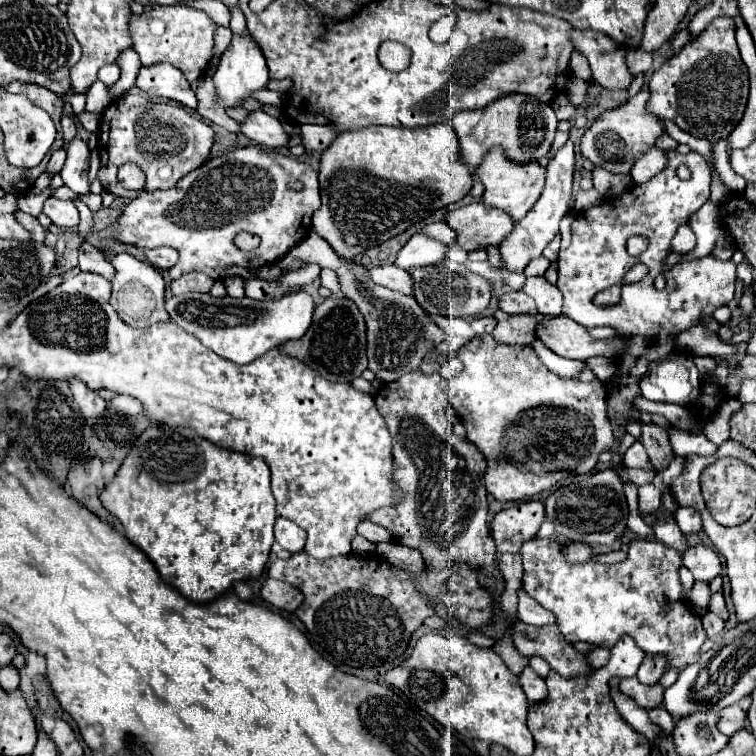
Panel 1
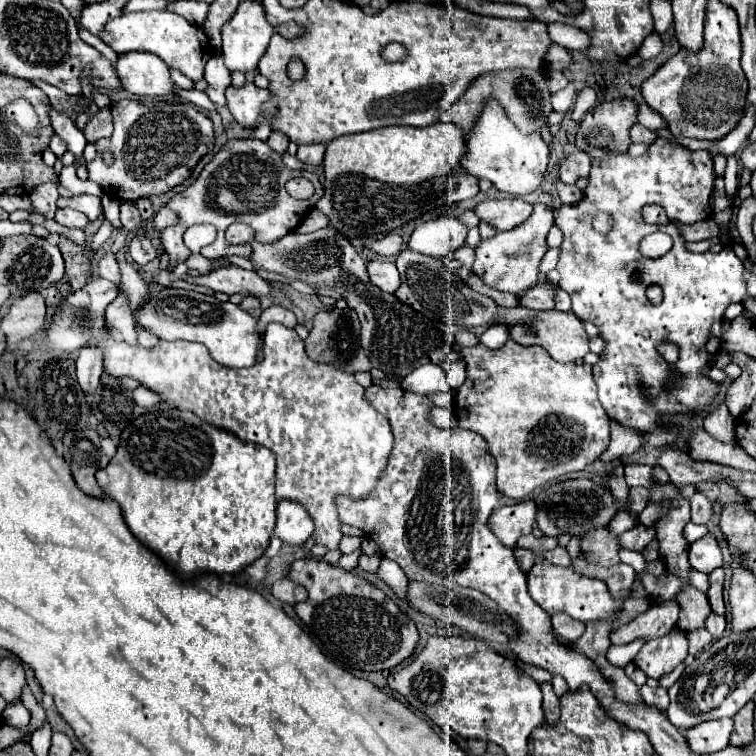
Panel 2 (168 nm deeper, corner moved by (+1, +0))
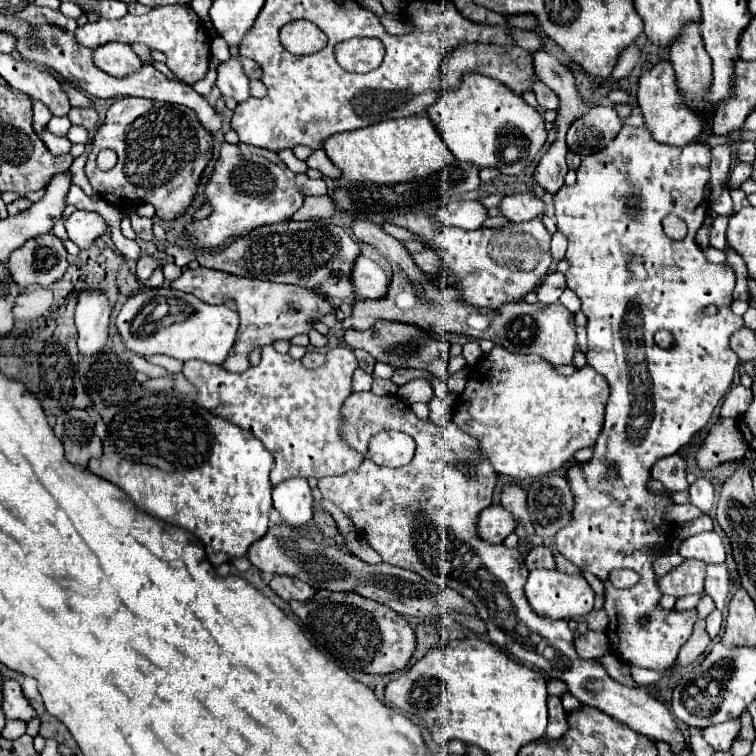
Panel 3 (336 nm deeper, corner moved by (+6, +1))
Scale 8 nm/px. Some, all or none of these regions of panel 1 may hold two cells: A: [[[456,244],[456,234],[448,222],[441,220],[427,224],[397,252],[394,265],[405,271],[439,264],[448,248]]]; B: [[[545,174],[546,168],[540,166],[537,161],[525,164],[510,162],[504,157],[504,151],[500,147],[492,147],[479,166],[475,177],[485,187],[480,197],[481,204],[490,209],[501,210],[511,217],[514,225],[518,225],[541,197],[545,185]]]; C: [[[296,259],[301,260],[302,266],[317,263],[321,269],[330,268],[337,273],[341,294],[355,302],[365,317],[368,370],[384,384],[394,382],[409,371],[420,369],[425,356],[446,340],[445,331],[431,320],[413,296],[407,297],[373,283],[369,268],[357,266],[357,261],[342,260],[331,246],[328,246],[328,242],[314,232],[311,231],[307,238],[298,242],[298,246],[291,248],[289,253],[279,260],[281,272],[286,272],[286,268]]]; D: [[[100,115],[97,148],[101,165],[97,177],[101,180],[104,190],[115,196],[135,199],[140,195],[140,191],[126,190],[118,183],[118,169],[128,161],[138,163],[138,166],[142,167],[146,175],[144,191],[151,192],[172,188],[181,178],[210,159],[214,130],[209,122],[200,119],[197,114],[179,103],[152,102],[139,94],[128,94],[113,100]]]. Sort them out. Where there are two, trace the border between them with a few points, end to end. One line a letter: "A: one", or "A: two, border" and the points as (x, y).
A: two, border (418, 233), (429, 235), (448, 247)
B: one
C: one
D: one

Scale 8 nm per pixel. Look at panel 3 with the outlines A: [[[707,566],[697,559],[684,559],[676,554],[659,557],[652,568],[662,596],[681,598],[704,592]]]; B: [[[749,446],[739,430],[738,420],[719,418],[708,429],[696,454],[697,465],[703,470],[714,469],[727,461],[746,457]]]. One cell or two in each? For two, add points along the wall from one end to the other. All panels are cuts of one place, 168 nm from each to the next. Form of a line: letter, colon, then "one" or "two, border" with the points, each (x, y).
A: two, border (684, 560), (667, 572), (657, 575)
B: one

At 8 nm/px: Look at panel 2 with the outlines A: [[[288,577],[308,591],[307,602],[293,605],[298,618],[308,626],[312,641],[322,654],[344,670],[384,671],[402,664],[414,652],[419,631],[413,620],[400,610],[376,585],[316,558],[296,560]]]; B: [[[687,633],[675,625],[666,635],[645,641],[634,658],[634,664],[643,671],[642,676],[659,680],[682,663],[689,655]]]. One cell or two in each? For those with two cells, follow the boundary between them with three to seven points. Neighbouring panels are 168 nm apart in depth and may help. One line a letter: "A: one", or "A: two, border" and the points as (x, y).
A: one
B: one

